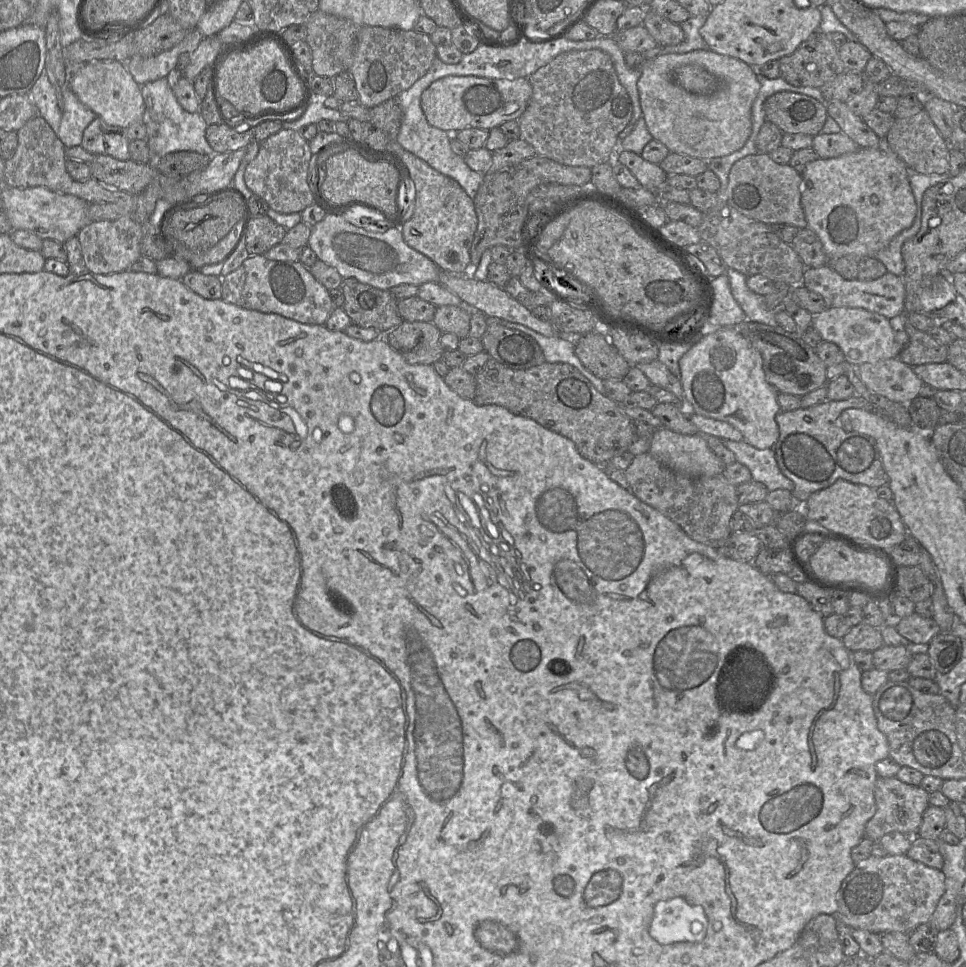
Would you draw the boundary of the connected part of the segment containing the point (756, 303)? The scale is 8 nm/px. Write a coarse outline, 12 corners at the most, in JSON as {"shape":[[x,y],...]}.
{"shape":[[732,268],[725,274],[747,321],[777,325],[777,310],[749,289],[747,276]]}

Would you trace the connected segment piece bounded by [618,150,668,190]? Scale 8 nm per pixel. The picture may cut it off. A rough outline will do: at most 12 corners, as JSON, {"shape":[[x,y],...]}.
{"shape":[[632,151],[618,161],[631,171],[643,188],[657,190],[668,175],[658,164]]}

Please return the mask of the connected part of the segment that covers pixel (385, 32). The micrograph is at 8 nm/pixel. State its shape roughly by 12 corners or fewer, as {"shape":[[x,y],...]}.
{"shape":[[362,27],[348,70],[370,109],[427,73],[427,34]]}

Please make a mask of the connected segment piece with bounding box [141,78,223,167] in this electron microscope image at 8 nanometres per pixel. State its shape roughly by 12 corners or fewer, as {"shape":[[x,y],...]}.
{"shape":[[167,78],[141,86],[150,163],[173,152],[211,159],[208,127]]}

